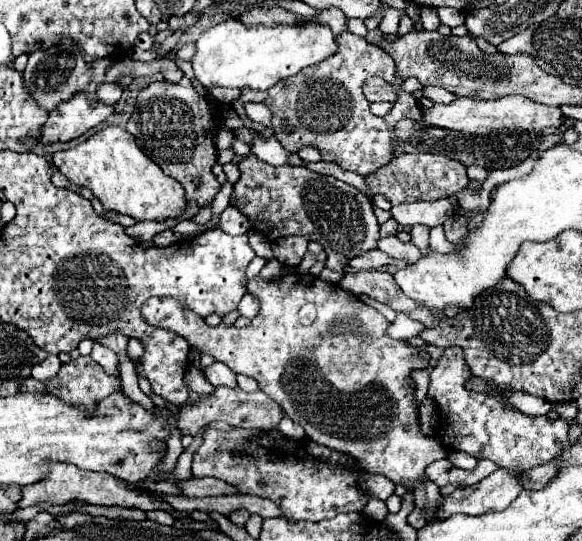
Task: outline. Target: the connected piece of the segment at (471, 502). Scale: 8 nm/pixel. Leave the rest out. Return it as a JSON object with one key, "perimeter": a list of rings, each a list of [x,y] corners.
{"perimeter":[[[497,469],[483,481],[455,489],[451,495],[443,497],[443,509],[439,509],[437,519],[445,519],[453,513],[463,515],[483,515],[489,511],[507,509],[507,505],[523,491],[517,473],[507,473]]]}

